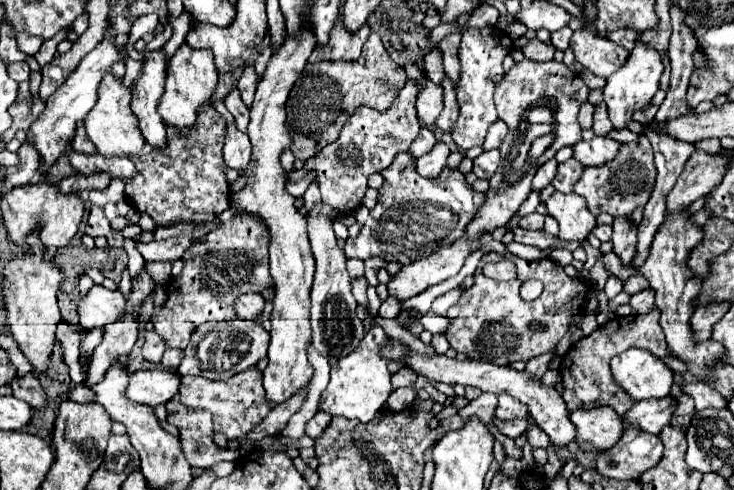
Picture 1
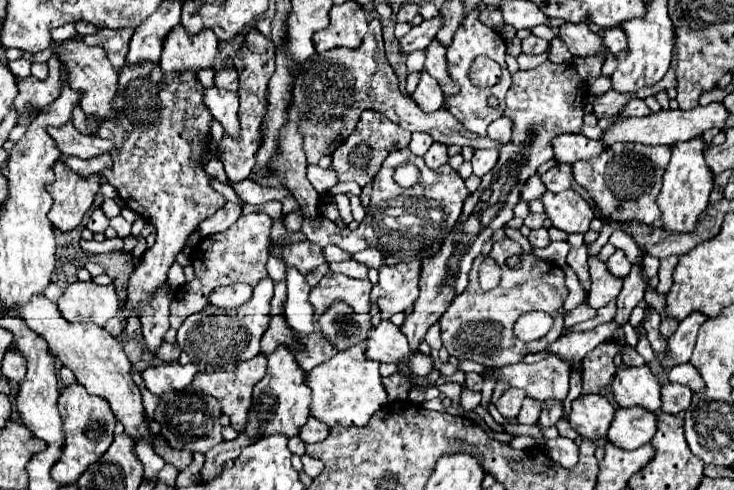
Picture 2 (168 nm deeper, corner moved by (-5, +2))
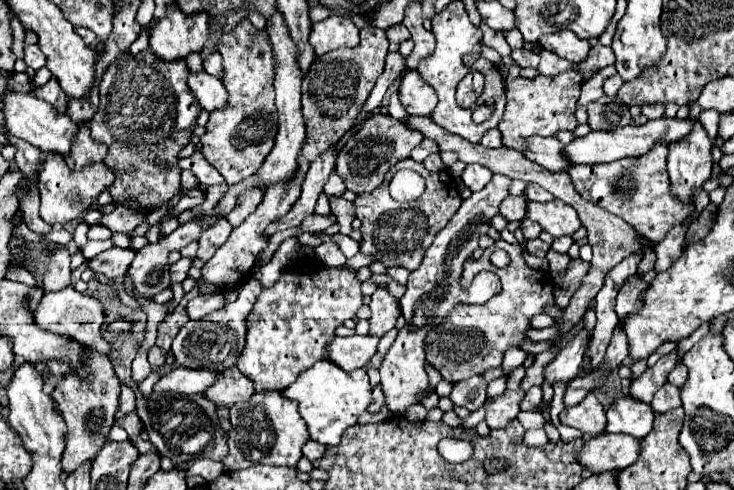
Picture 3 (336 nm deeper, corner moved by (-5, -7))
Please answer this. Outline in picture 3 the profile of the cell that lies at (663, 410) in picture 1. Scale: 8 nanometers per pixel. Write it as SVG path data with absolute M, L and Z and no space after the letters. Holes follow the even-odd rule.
M598 434L584 442L576 460L582 468L600 474L630 466L638 456L638 450L640 440L628 438L628 434Z

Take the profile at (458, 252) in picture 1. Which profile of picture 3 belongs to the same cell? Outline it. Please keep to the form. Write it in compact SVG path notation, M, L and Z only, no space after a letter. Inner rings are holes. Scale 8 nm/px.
M378 288L374 294L372 294L372 300L370 300L370 328L368 328L368 334L370 336L378 336L382 338L388 330L392 330L396 326L396 320L400 316L400 304L396 298L392 298L388 294L386 288Z

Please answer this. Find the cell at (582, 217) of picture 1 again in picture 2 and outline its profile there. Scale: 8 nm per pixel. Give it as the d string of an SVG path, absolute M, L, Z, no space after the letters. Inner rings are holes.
M574 189L562 191L562 193L552 193L546 191L542 195L544 203L544 213L550 217L552 225L566 231L568 235L572 233L588 233L590 231L590 221L594 219L594 211L586 199L580 197Z

